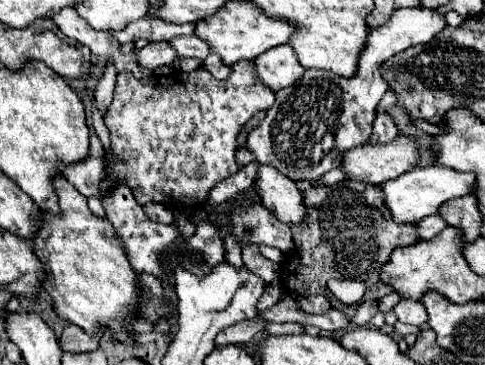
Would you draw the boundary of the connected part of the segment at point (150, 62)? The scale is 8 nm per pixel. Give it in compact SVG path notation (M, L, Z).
M164 40L164 42L150 42L142 50L138 50L138 60L146 64L146 68L162 68L162 66L174 66L174 60L178 58L178 52Z

